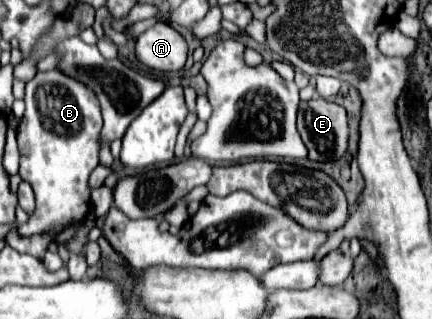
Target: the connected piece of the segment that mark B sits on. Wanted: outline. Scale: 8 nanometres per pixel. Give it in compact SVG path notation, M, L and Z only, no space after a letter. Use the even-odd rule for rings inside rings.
M61 70L37 72L33 80L25 84L25 114L21 118L17 130L17 144L21 152L21 168L19 174L25 182L33 186L37 208L29 216L29 222L19 228L21 234L43 234L57 226L69 226L83 222L91 210L91 190L89 190L89 176L99 164L99 134L103 128L103 118L99 110L97 96L79 80L63 74Z

